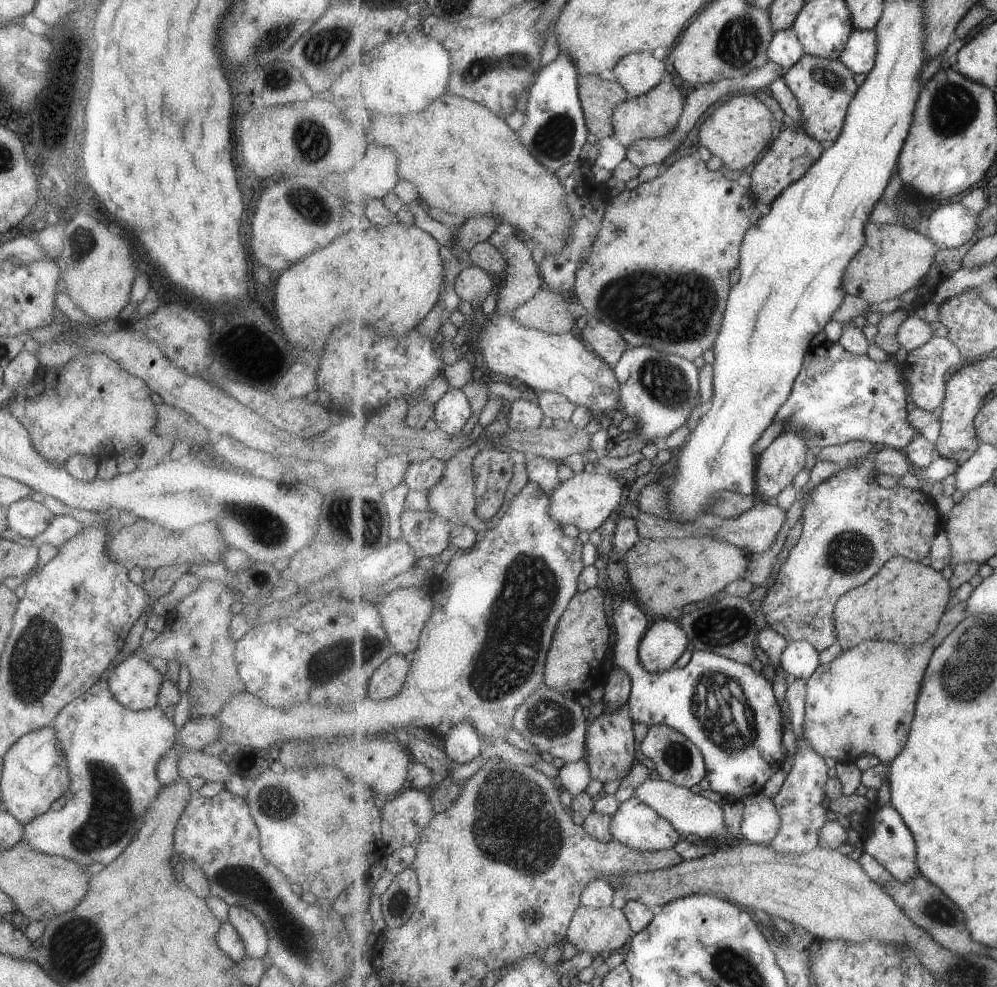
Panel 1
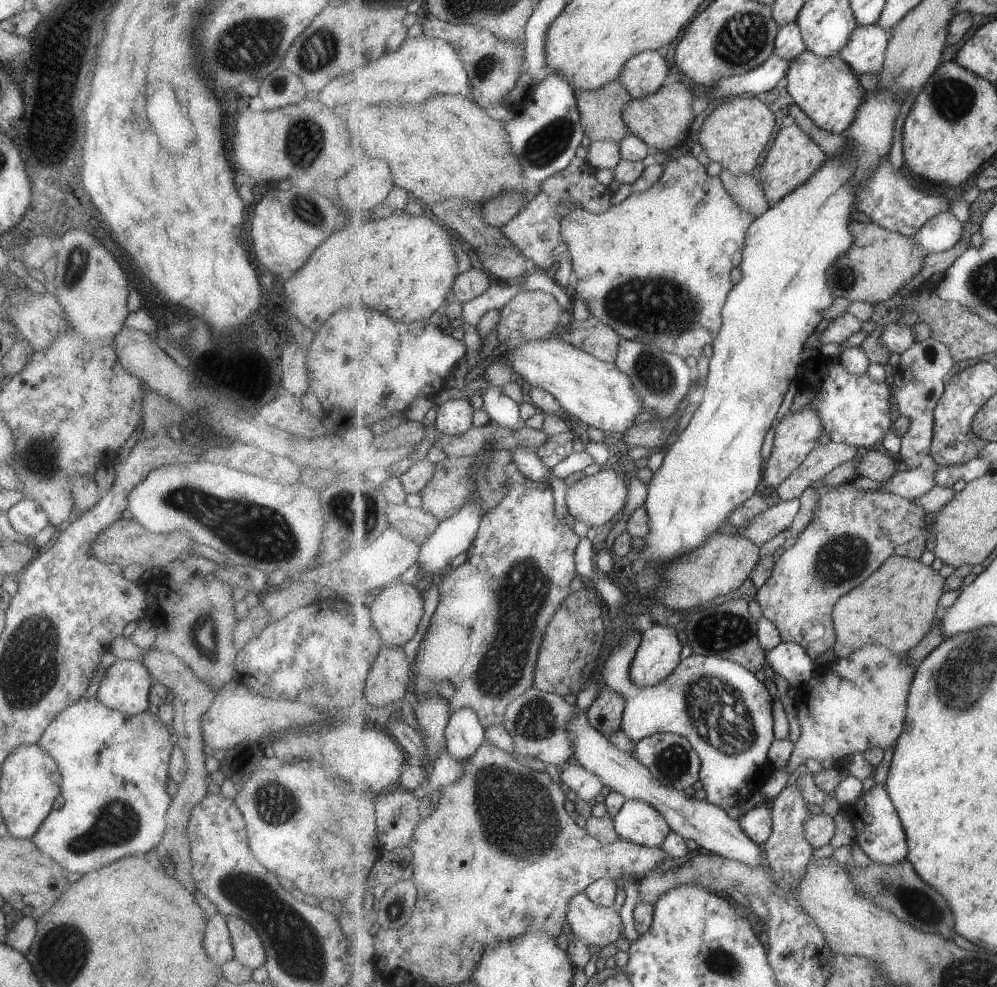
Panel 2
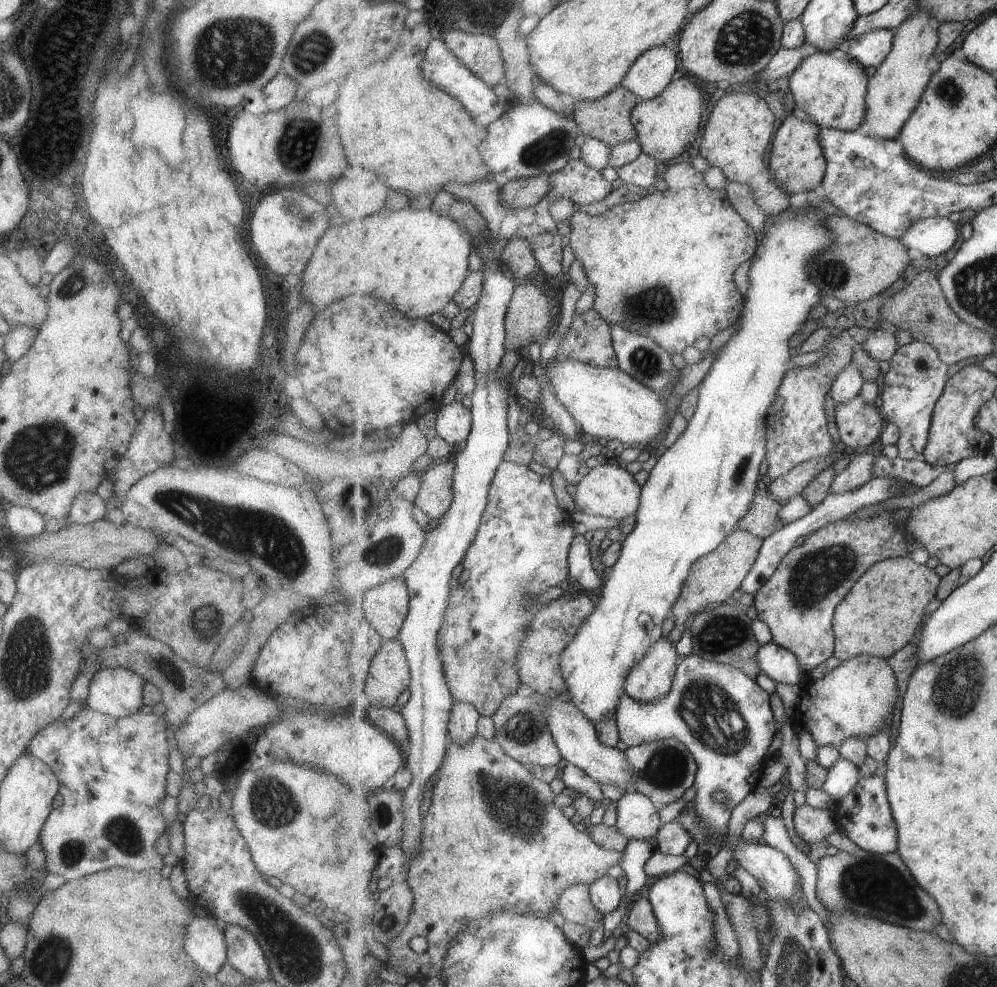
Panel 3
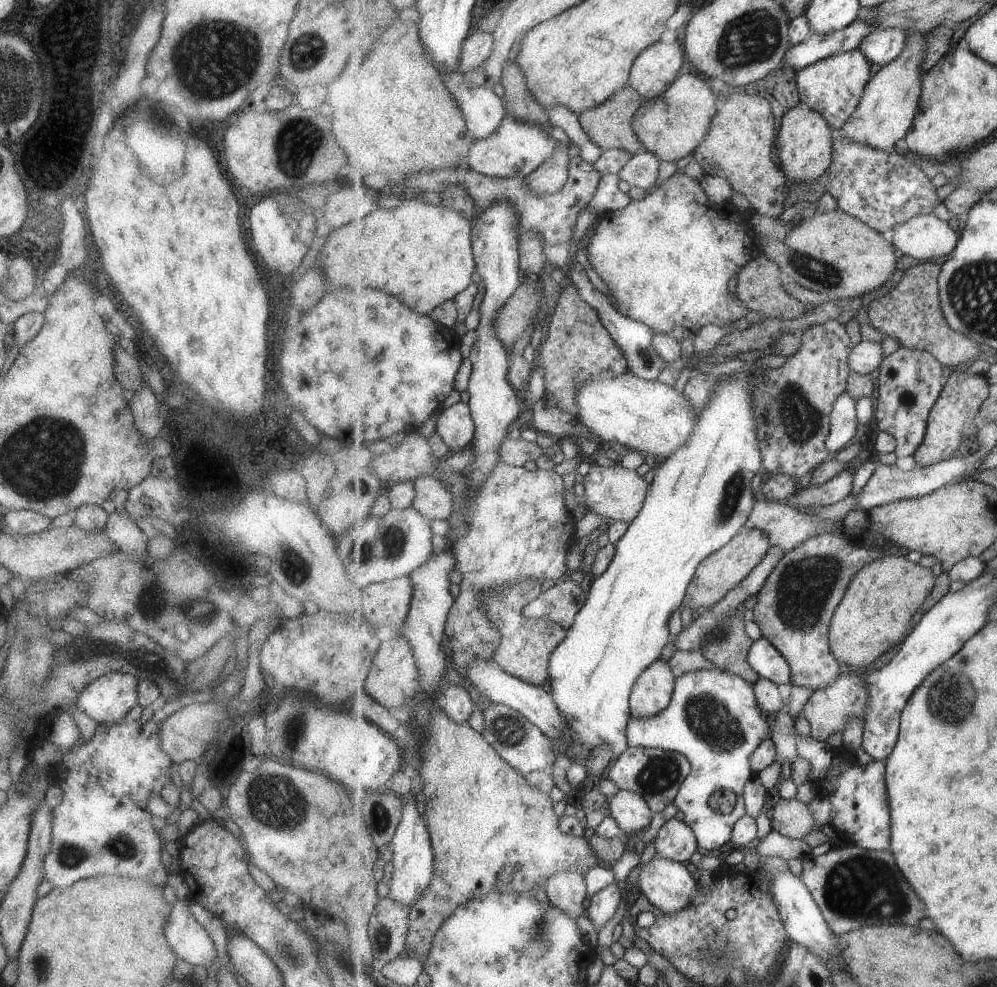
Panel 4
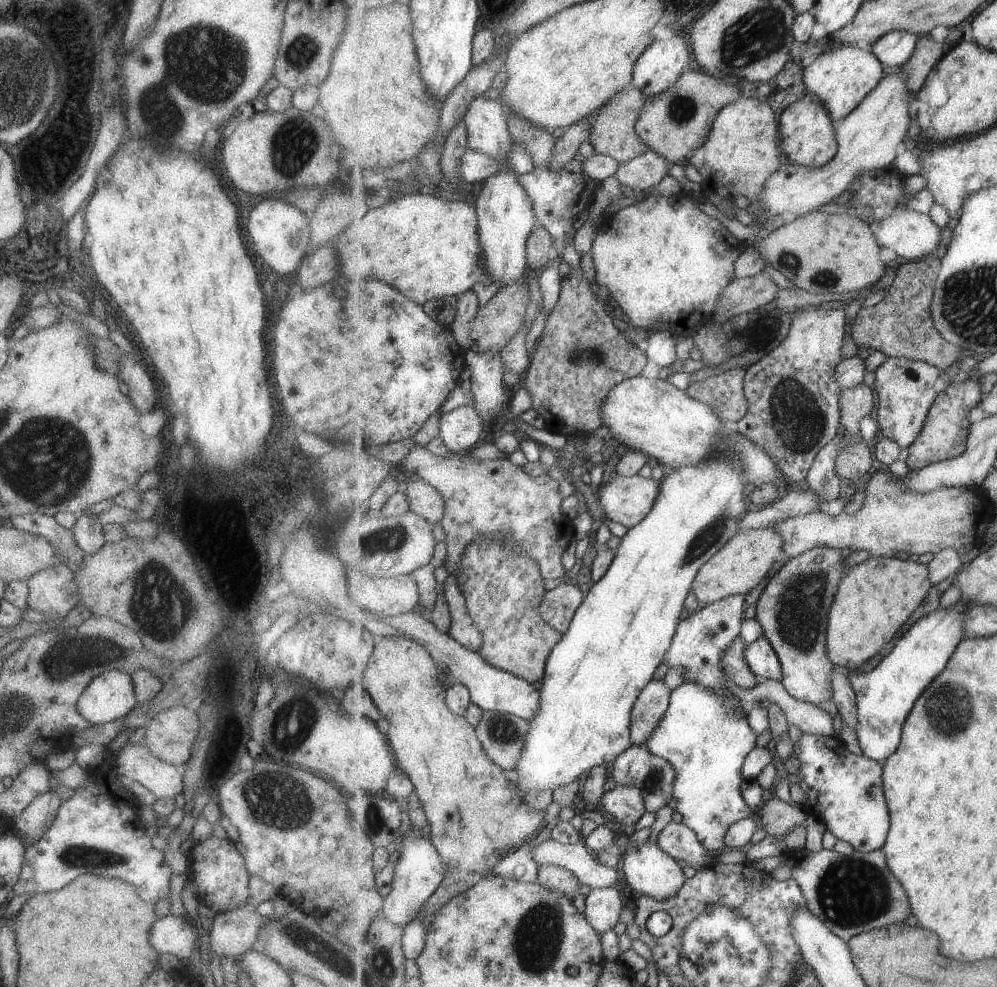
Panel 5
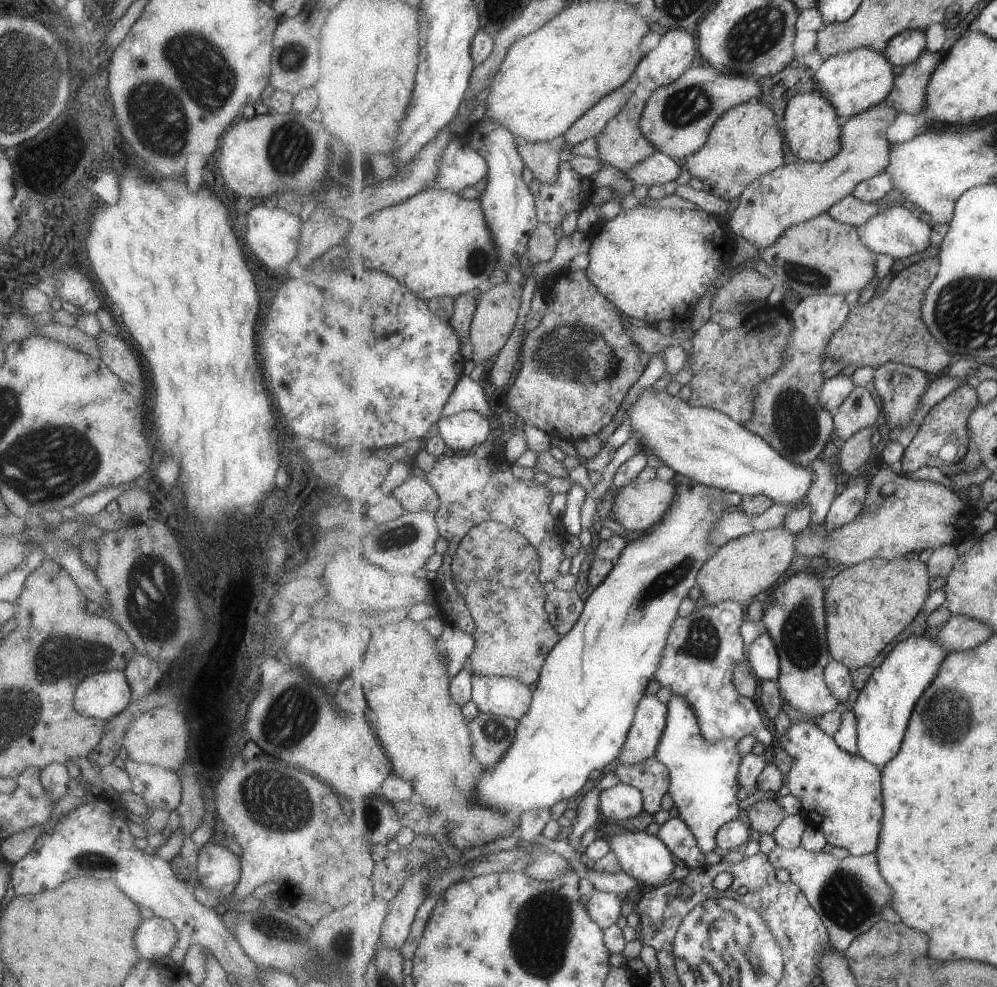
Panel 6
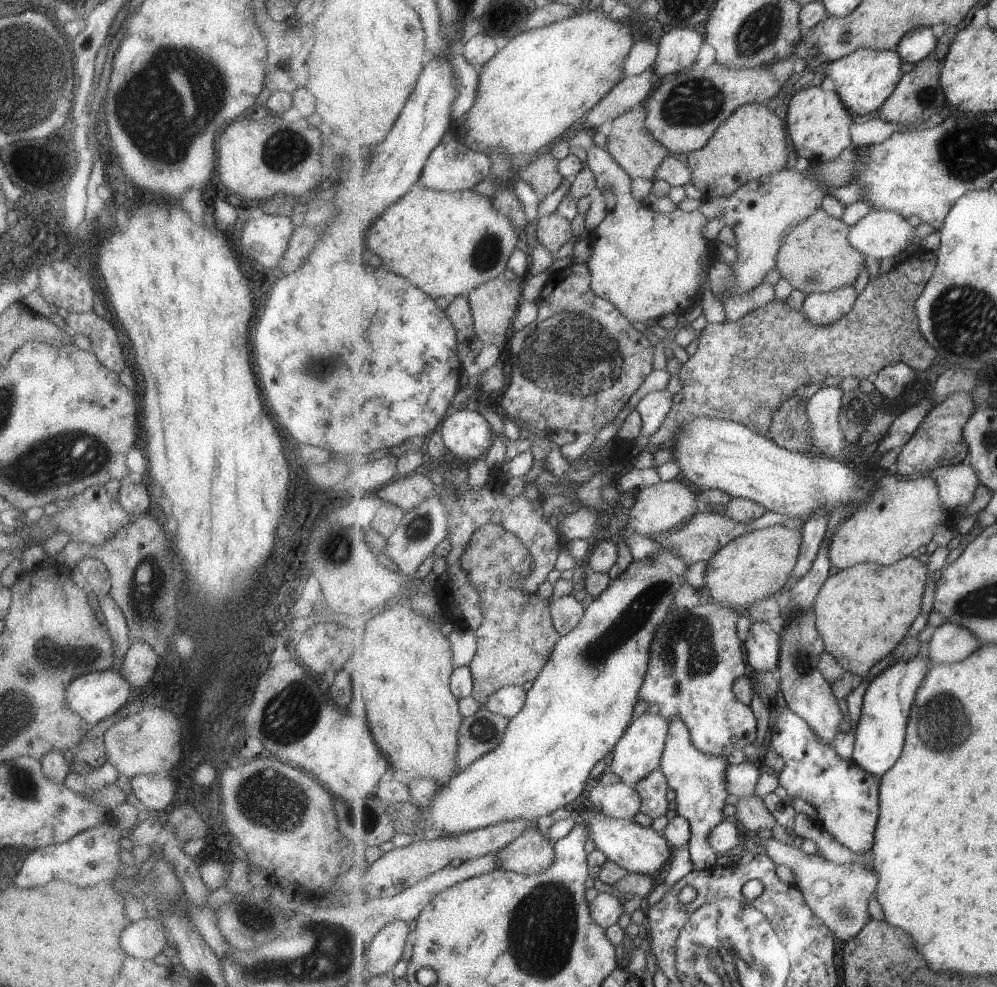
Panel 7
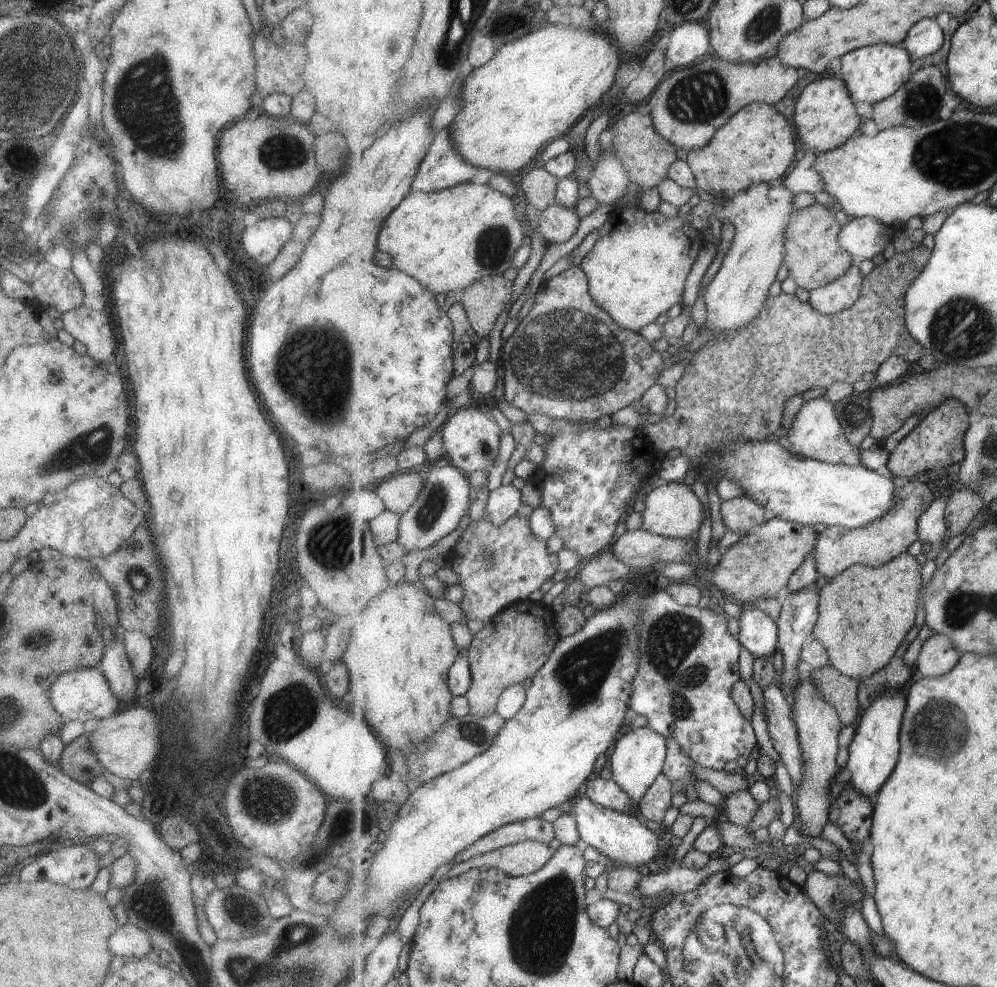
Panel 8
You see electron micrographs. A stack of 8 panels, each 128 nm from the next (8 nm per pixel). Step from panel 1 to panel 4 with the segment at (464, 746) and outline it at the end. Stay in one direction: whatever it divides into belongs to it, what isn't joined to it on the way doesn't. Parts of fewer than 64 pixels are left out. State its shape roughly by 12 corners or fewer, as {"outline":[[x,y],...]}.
{"outline":[[450,685],[442,698],[445,712],[467,723],[476,696],[465,686]]}

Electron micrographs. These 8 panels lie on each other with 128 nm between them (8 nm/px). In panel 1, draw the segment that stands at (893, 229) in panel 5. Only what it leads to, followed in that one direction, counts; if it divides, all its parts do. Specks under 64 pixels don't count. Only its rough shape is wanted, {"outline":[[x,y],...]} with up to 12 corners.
{"outline":[[961,202],[929,217],[926,235],[938,248],[973,239],[977,216]]}

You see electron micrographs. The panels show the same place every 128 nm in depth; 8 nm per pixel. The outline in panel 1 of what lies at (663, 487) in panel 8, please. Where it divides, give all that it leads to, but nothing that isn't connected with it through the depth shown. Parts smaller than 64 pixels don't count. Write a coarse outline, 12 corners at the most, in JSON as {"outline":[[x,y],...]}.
{"outline":[[582,471],[551,494],[561,525],[595,532],[621,509],[615,475]]}

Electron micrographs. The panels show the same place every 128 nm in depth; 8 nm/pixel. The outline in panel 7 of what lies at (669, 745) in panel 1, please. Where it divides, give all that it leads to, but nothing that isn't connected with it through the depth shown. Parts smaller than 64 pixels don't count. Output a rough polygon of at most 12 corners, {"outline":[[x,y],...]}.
{"outline":[[659,768],[634,786],[641,813],[651,819],[669,811],[670,786]]}

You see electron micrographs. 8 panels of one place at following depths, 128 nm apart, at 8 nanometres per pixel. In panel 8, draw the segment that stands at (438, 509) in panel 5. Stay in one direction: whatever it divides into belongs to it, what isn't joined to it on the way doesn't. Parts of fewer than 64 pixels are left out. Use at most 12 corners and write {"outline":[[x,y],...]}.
{"outline":[[404,471],[375,486],[386,508],[402,516],[425,483],[423,473]]}

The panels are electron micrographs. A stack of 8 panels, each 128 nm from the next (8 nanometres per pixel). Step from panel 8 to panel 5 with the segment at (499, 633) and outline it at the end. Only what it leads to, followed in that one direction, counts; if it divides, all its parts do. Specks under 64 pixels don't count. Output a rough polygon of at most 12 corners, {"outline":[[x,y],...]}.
{"outline":[[477,536],[461,590],[493,666],[542,682],[564,638],[538,560]]}

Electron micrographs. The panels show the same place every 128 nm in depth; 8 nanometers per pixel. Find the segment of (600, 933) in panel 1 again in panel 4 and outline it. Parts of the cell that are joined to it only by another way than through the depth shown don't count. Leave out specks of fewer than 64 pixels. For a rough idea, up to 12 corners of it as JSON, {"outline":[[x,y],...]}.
{"outline":[[581,873],[549,877],[550,903],[569,917],[587,909],[589,892]]}

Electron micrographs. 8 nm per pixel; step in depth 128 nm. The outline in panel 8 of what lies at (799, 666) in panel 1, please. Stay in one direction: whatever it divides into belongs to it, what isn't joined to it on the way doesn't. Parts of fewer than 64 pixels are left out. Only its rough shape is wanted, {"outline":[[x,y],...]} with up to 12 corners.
{"outline":[[745,608],[739,640],[754,658],[779,648],[776,621]]}

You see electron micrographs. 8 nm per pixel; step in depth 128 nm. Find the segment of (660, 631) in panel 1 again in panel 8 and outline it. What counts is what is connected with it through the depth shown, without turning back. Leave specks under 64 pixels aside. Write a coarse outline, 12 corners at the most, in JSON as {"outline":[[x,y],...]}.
{"outline":[[649,725],[612,747],[613,780],[640,802],[664,772],[667,739]]}

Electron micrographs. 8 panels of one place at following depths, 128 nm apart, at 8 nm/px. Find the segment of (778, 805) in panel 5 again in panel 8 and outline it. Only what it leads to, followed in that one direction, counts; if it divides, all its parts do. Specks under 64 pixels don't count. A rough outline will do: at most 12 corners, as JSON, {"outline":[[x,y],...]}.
{"outline":[[751,791],[724,800],[723,818],[749,829],[761,807]]}

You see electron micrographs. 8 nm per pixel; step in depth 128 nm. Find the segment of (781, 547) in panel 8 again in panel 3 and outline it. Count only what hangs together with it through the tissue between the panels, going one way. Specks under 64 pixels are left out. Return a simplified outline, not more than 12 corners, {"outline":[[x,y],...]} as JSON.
{"outline":[[737,528],[693,564],[671,608],[676,644],[684,621],[730,601],[752,572],[763,538]]}

